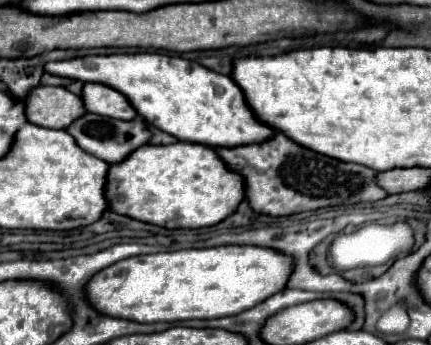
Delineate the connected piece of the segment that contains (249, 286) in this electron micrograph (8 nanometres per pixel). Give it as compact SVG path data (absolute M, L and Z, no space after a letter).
M221 245L209 249L181 249L123 259L99 271L87 283L91 305L105 315L139 323L217 319L243 313L287 287L293 257L257 245Z

